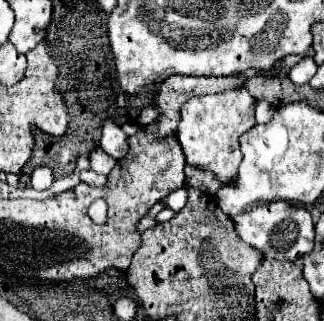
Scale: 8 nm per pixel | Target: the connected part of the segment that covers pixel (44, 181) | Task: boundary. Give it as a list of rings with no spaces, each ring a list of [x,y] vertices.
[[[37,168],[31,176],[31,186],[35,190],[45,190],[51,186],[51,182],[53,182],[53,174],[49,168]]]

